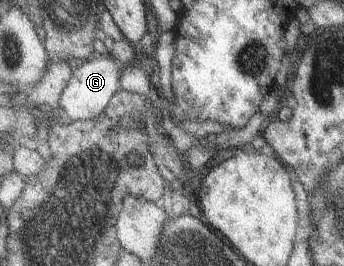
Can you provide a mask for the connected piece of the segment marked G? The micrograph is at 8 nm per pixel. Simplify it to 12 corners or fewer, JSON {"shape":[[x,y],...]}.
{"shape":[[108,54],[79,63],[53,115],[99,117],[122,90]]}

